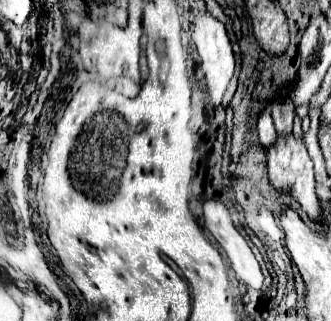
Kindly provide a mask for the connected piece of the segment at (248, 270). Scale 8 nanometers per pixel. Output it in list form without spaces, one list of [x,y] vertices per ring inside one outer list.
[[[218,200],[204,202],[204,226],[214,236],[214,240],[224,248],[238,280],[242,280],[246,286],[254,290],[260,290],[264,282],[262,268],[254,258],[248,242],[232,224],[230,212],[222,202]]]

